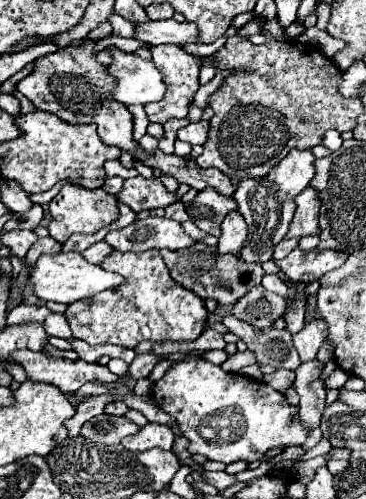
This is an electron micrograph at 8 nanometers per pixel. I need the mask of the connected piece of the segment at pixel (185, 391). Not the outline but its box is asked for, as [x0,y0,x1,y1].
[153,358,309,464]

